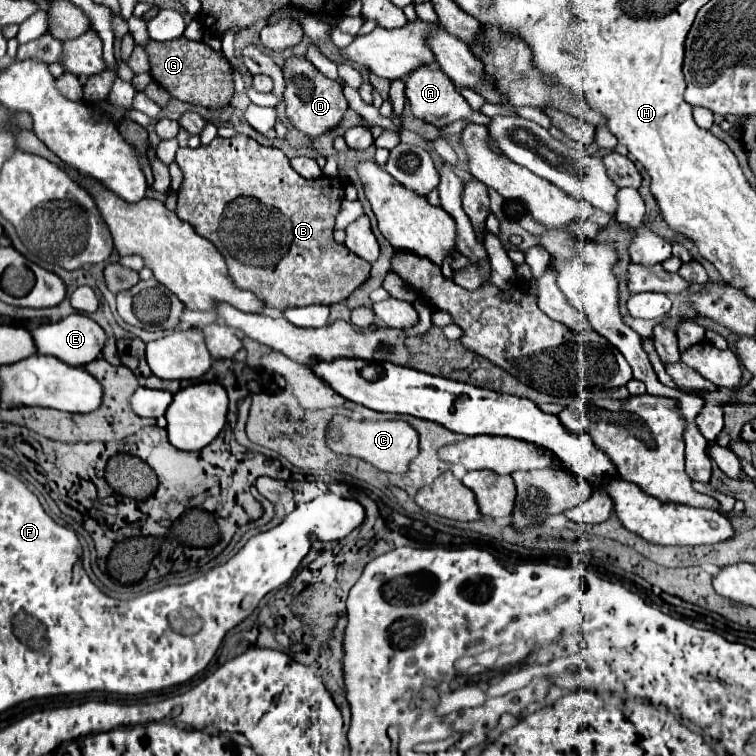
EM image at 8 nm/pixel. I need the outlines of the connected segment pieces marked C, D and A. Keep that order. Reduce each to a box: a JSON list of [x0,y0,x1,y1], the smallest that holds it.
[[327,414,419,474],[283,56,347,136],[405,66,489,126]]

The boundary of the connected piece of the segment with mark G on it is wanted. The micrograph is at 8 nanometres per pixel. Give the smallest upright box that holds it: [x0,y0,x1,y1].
[145,38,233,108]

